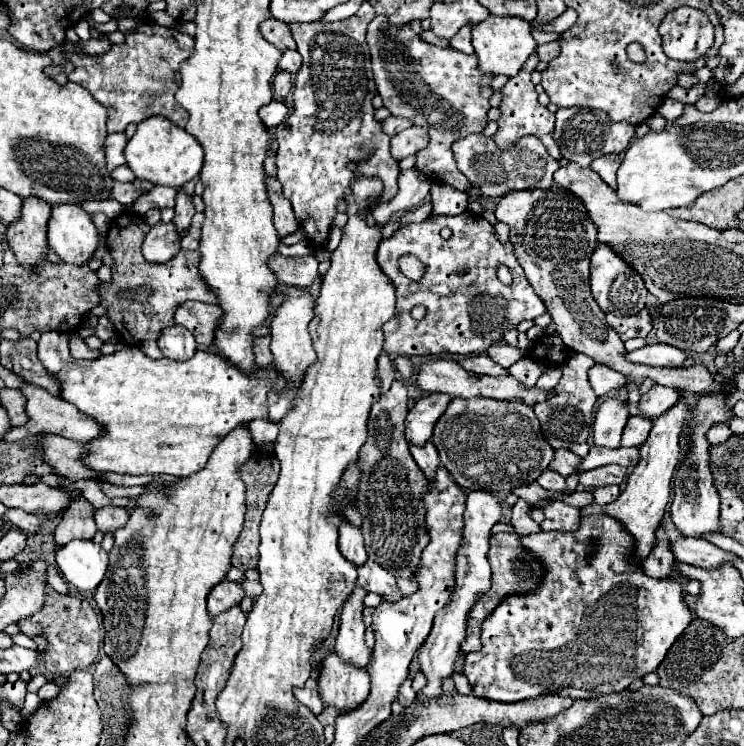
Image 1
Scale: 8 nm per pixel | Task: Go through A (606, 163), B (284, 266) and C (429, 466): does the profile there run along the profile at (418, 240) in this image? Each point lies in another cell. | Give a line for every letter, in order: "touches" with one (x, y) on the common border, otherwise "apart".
A: apart
B: apart
C: apart

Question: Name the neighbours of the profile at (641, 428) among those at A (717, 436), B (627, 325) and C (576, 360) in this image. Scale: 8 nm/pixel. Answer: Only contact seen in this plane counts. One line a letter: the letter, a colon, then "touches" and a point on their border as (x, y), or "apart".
A: apart
B: apart
C: apart

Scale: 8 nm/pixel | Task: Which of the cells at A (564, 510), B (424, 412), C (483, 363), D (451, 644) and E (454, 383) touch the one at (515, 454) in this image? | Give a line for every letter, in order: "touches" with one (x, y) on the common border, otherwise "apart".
A: apart
B: touches (439, 417)
C: apart
D: touches (481, 489)
E: touches (494, 398)

